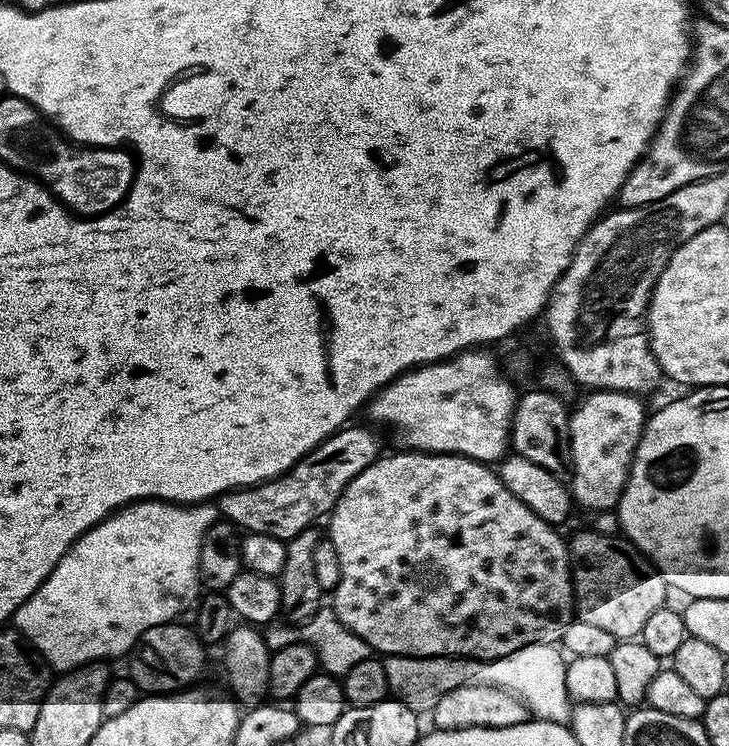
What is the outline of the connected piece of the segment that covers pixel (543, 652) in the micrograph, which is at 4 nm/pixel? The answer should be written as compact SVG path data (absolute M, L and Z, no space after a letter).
M556 644L522 646L522 650L514 650L514 654L506 654L497 660L469 660L462 656L384 656L383 661L389 689L405 704L413 705L420 710L436 704L438 698L442 698L442 694L450 690L458 690L460 686L467 684L485 684L486 686L498 686L517 696L528 707L529 713L535 719L549 720L563 725L567 725L572 719L574 701L566 690L568 660L565 653Z

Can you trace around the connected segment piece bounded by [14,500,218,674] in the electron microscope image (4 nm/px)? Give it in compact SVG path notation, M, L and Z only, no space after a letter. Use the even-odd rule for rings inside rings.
M138 500L129 504L127 508L121 508L119 512L107 516L102 523L94 525L86 534L82 534L72 543L70 550L66 550L66 554L58 562L58 566L54 566L51 574L44 579L42 586L38 586L38 590L34 590L34 594L30 594L30 598L26 602L22 602L22 606L18 606L14 617L15 631L21 632L44 655L49 669L56 671L57 668L57 673L60 674L70 672L74 668L81 668L84 664L108 662L111 656L127 657L139 644L140 636L146 634L146 630L175 621L176 616L185 607L193 605L197 601L198 591L196 592L196 588L201 587L200 551L202 542L206 533L218 520L215 511L212 511L213 513L200 511L204 510L194 510L191 504L169 504L167 500Z

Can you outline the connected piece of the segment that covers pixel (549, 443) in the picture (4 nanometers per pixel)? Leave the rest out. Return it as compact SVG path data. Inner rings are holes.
M537 390L528 392L516 401L516 412L512 416L510 448L515 455L530 458L534 466L550 470L554 478L568 482L573 474L571 452L571 426L569 424L570 408L565 401L553 392Z

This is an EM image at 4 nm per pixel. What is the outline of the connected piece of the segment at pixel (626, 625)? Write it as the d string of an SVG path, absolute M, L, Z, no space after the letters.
M595 530L580 532L570 540L574 612L577 619L600 630L609 631L619 641L637 639L646 619L667 605L670 586L659 569L631 540L623 535L607 536Z

